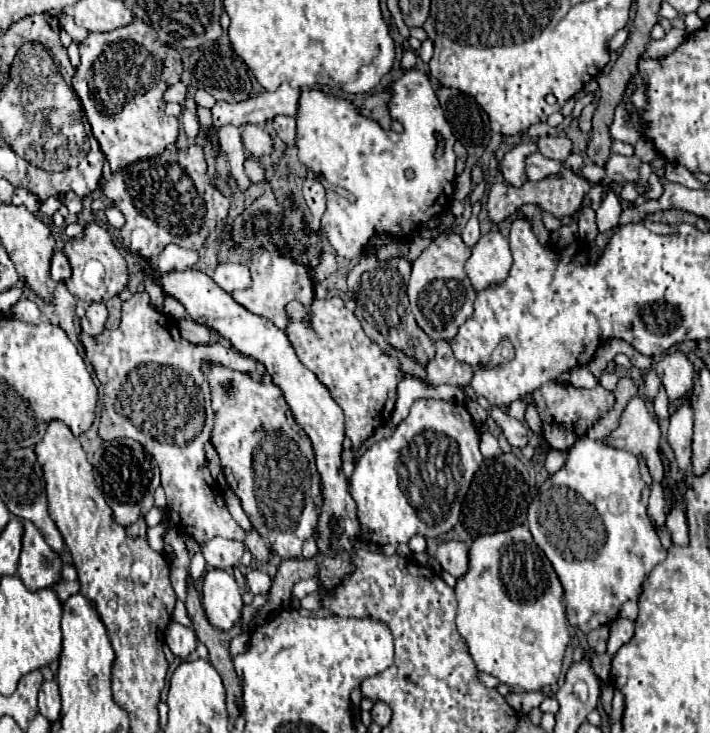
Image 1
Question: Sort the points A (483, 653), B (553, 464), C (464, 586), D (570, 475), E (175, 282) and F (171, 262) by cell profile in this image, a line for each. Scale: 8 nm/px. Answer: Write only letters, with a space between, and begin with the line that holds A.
A C
B
D
E
F

